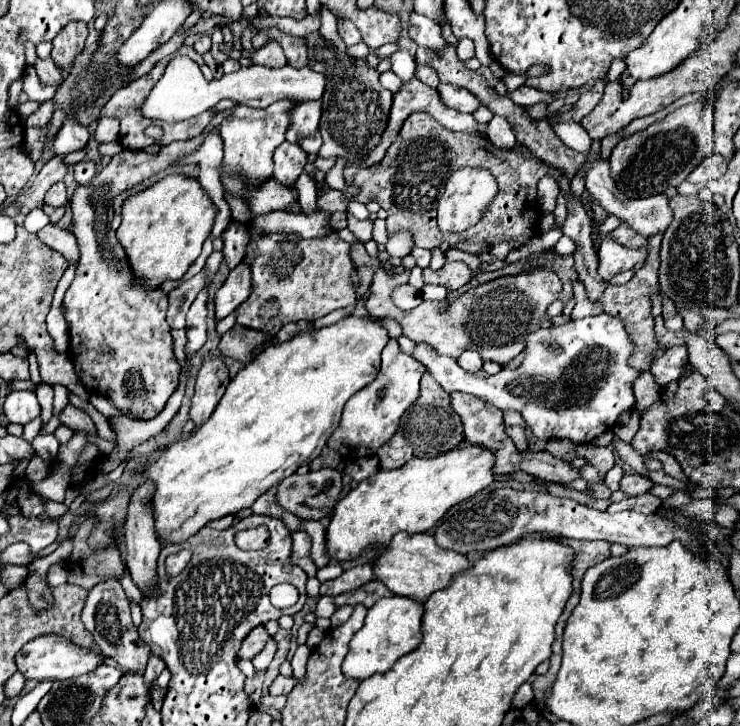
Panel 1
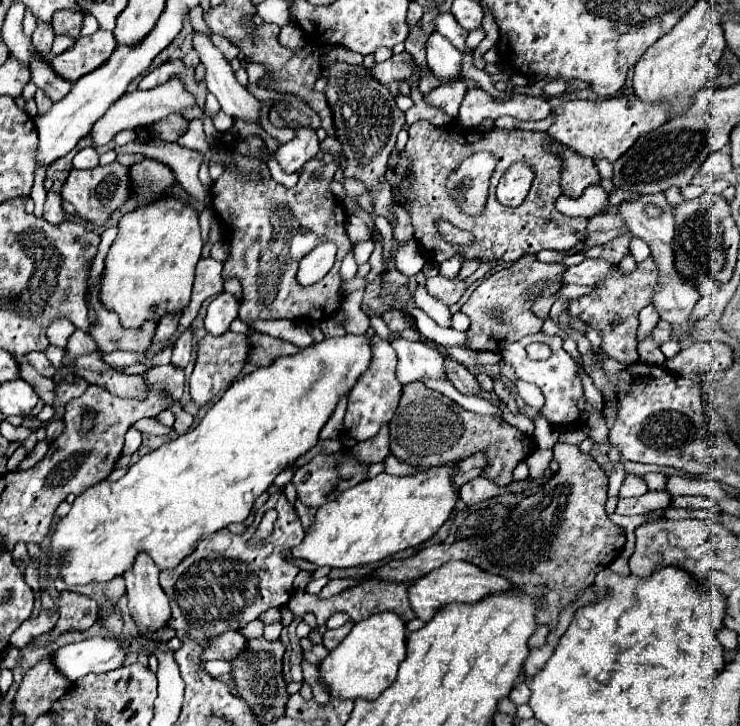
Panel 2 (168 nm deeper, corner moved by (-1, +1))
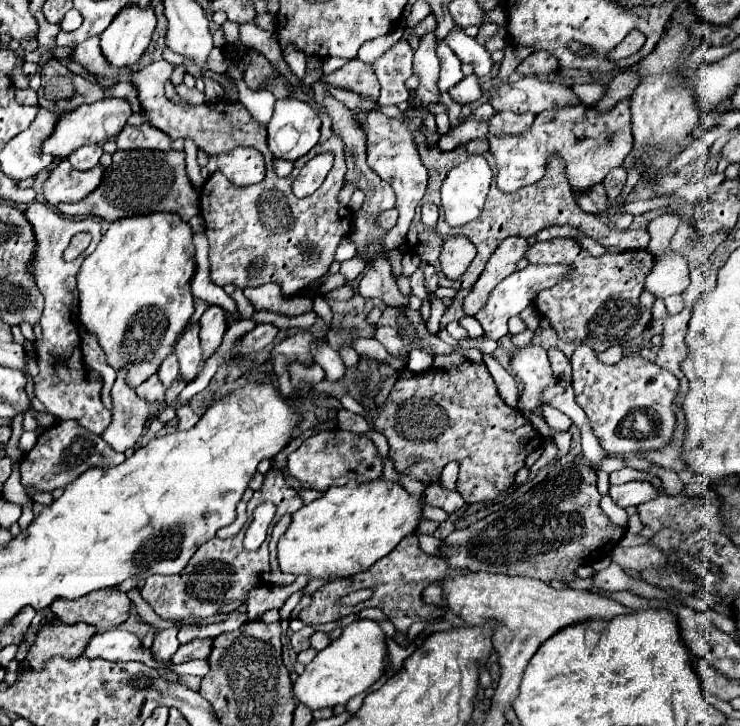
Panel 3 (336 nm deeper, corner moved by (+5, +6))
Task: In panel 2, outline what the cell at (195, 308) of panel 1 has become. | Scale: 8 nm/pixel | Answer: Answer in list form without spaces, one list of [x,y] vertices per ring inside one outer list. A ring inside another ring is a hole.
[[[187,329],[177,339],[177,343],[173,347],[173,355],[171,355],[171,365],[173,367],[181,367],[181,369],[187,367],[187,363],[191,359],[191,337],[193,337],[193,333],[191,333],[191,329]]]

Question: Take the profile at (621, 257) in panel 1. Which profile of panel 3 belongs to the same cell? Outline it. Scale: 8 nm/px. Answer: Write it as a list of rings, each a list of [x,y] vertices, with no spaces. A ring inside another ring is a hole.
[[[529,264],[527,268],[515,272],[509,278],[505,278],[503,282],[499,282],[495,286],[495,290],[491,292],[485,310],[481,310],[481,314],[475,316],[485,330],[485,336],[493,338],[493,340],[499,340],[501,336],[505,336],[507,334],[507,320],[511,316],[517,316],[525,306],[529,306],[541,290],[555,286],[555,284],[563,282],[565,278],[569,280],[571,276],[573,276],[573,266],[569,266],[569,264]]]

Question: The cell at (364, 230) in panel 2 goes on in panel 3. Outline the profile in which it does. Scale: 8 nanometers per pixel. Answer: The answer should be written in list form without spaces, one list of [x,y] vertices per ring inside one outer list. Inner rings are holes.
[[[345,236],[345,238],[339,242],[339,246],[337,246],[335,260],[337,260],[337,262],[343,262],[343,260],[349,260],[349,258],[353,258],[353,256],[355,256],[355,244],[353,244],[353,240],[351,240],[349,236]]]

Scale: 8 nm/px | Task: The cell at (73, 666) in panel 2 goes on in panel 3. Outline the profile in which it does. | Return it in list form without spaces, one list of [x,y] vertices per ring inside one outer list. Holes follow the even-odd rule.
[[[119,628],[91,636],[89,644],[83,650],[83,656],[89,660],[103,658],[109,662],[139,660],[139,662],[147,662],[147,666],[151,666],[151,668],[159,668],[157,662],[153,662],[153,656],[149,654],[149,650],[143,650],[139,638],[135,634],[119,630]]]

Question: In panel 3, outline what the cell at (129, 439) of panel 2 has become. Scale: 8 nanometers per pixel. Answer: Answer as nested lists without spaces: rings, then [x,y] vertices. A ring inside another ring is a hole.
[[[85,334],[83,340],[81,340],[81,350],[83,350],[83,358],[85,362],[95,368],[97,372],[103,374],[103,390],[101,390],[101,400],[103,404],[107,406],[110,411],[113,409],[111,401],[111,386],[115,382],[115,376],[117,372],[107,364],[107,358],[105,358],[105,352],[97,340],[95,334]]]

